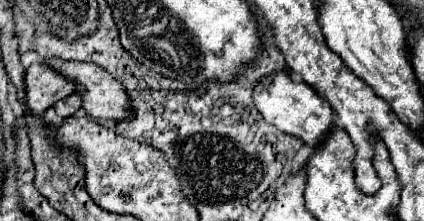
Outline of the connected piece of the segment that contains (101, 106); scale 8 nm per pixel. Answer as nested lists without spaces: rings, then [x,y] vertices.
[[[48,58],[44,60],[44,64],[48,64],[54,72],[74,82],[76,94],[82,96],[82,106],[86,114],[94,118],[102,118],[102,120],[122,120],[124,116],[128,116],[130,104],[128,104],[128,96],[124,96],[124,86],[116,78],[112,78],[108,72],[104,72],[104,68],[92,62],[70,62],[62,58]]]

